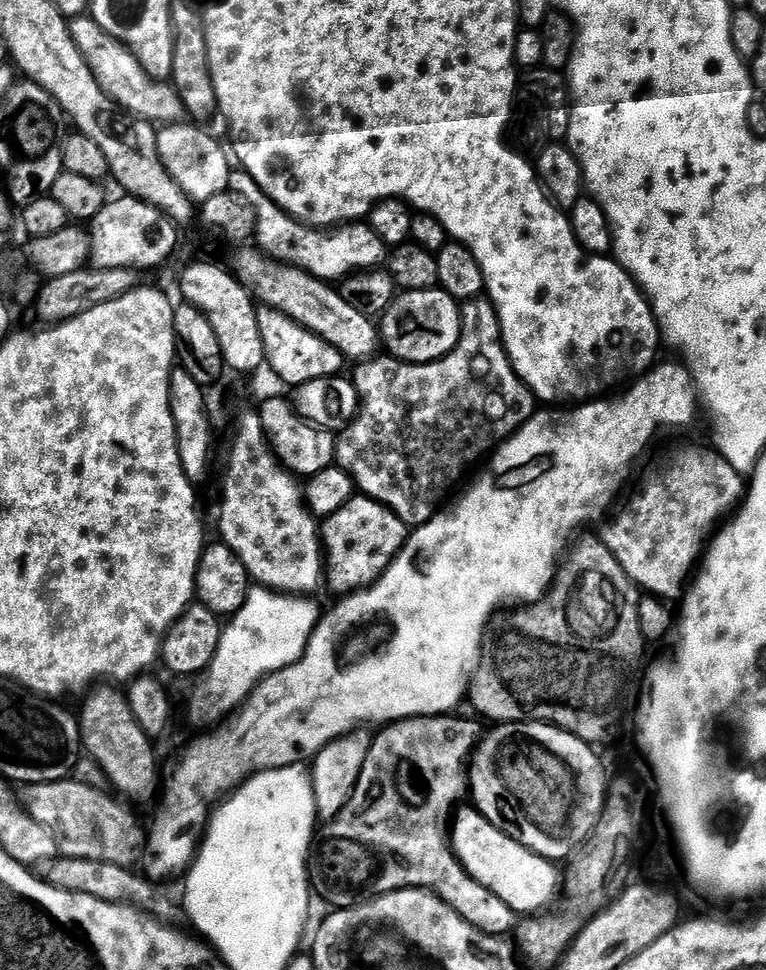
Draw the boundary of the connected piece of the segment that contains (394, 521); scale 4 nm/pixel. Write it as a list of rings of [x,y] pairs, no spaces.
[[[363,494],[353,495],[342,510],[330,514],[322,524],[322,547],[326,557],[326,584],[333,588],[336,594],[351,594],[357,590],[363,590],[377,580],[385,570],[392,565],[392,560],[400,552],[401,546],[408,541],[410,535],[409,525],[393,514],[390,509],[371,500]]]

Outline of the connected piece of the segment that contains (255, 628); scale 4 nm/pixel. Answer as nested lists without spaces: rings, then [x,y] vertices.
[[[249,587],[246,602],[242,602],[242,610],[238,610],[223,625],[218,642],[218,650],[206,671],[191,681],[192,689],[188,692],[188,716],[192,720],[208,720],[212,712],[221,712],[224,718],[231,717],[251,696],[256,685],[270,674],[298,662],[302,658],[304,648],[312,637],[322,615],[322,608],[315,604],[315,599],[302,596],[289,596],[282,592],[273,592],[270,588]]]

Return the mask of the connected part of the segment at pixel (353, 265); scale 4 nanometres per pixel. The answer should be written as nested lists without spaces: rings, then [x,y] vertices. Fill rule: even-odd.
[[[233,170],[230,174],[228,192],[240,197],[251,208],[254,217],[254,240],[263,255],[281,264],[293,264],[295,268],[306,270],[319,280],[340,282],[356,272],[379,269],[390,255],[388,245],[382,242],[382,238],[378,238],[378,234],[374,234],[372,227],[366,222],[341,224],[331,230],[309,228],[307,224],[296,223],[260,189],[258,182],[254,182],[254,178],[250,178],[250,174],[243,170]]]

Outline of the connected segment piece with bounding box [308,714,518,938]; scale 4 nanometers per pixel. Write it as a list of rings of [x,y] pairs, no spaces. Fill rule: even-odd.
[[[460,715],[419,716],[418,718],[410,718],[409,720],[398,720],[394,724],[381,727],[377,731],[380,733],[374,738],[371,737],[368,753],[362,762],[362,772],[358,774],[358,782],[354,786],[354,794],[350,794],[350,802],[346,802],[343,810],[334,819],[327,821],[323,825],[324,833],[321,836],[319,833],[318,839],[315,841],[314,847],[310,852],[308,874],[311,887],[319,899],[321,896],[322,899],[336,904],[332,906],[352,906],[357,902],[363,901],[369,894],[393,892],[399,888],[425,888],[426,891],[433,892],[438,898],[442,898],[442,902],[446,902],[446,906],[450,906],[450,910],[454,910],[459,916],[466,918],[466,922],[470,922],[470,926],[474,926],[486,934],[504,938],[507,937],[506,934],[508,931],[511,933],[517,927],[517,912],[510,910],[510,906],[506,906],[506,902],[502,902],[502,898],[498,898],[498,894],[490,894],[490,890],[486,890],[486,886],[482,886],[482,882],[474,882],[474,878],[470,878],[470,874],[460,864],[460,859],[456,857],[456,853],[452,851],[450,817],[453,815],[457,805],[461,803],[459,800],[463,796],[465,799],[466,793],[469,791],[470,761],[472,753],[476,751],[482,739],[482,731],[480,732],[481,721],[479,719],[476,719],[477,721],[467,720],[466,717]]]

